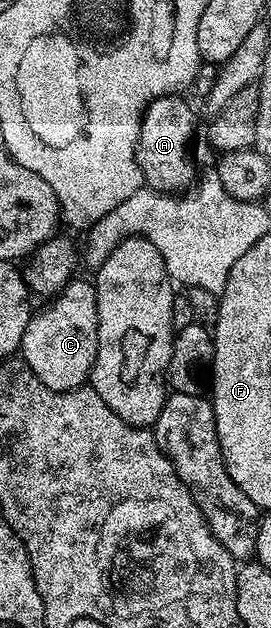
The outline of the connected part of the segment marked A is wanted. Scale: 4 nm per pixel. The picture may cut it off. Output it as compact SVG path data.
M166 94L153 100L143 113L135 159L143 173L143 181L152 190L183 192L196 181L191 163L191 137L195 134L195 114L183 96Z

